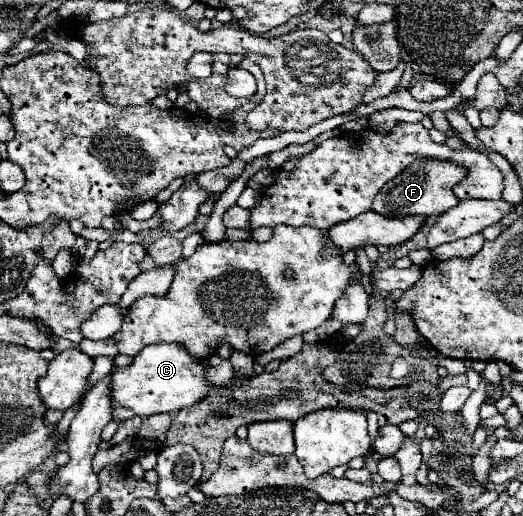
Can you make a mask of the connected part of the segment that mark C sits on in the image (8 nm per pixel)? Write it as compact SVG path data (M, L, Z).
M152 344L134 356L130 366L114 368L110 372L112 386L112 420L124 422L134 416L152 416L160 412L178 412L194 402L200 402L208 392L208 382L202 370L208 362L192 358L180 344Z

